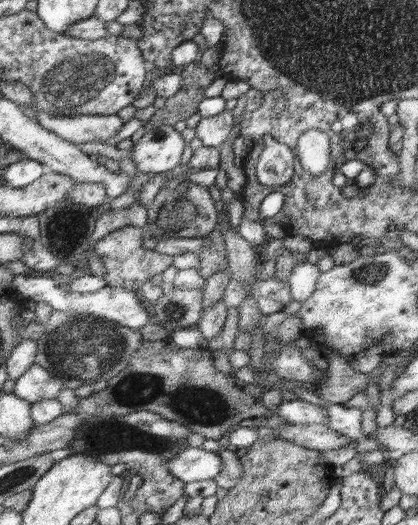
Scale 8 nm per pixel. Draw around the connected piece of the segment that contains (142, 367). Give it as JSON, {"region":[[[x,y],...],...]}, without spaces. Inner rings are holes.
{"region":[[[170,338],[157,340],[157,341],[144,341],[140,348],[137,348],[130,357],[128,366],[119,372],[116,376],[113,376],[108,380],[108,385],[101,391],[95,393],[93,392],[90,396],[86,398],[81,398],[80,401],[80,410],[84,412],[86,416],[96,416],[96,417],[110,417],[110,416],[122,416],[123,414],[128,414],[134,411],[150,411],[168,420],[173,420],[184,425],[187,425],[191,432],[198,432],[198,434],[202,434],[204,438],[213,438],[219,440],[222,438],[222,434],[228,430],[228,428],[232,428],[232,426],[238,427],[248,427],[248,428],[257,428],[257,426],[267,426],[268,428],[282,428],[289,424],[288,420],[286,420],[283,416],[280,416],[277,412],[268,410],[268,407],[263,405],[263,395],[270,388],[275,388],[275,385],[270,387],[268,385],[263,385],[261,387],[255,386],[254,384],[250,384],[248,382],[242,382],[240,380],[236,380],[234,376],[230,376],[230,373],[220,372],[220,370],[216,370],[214,366],[212,366],[212,358],[210,358],[211,351],[206,348],[178,348]]]}

